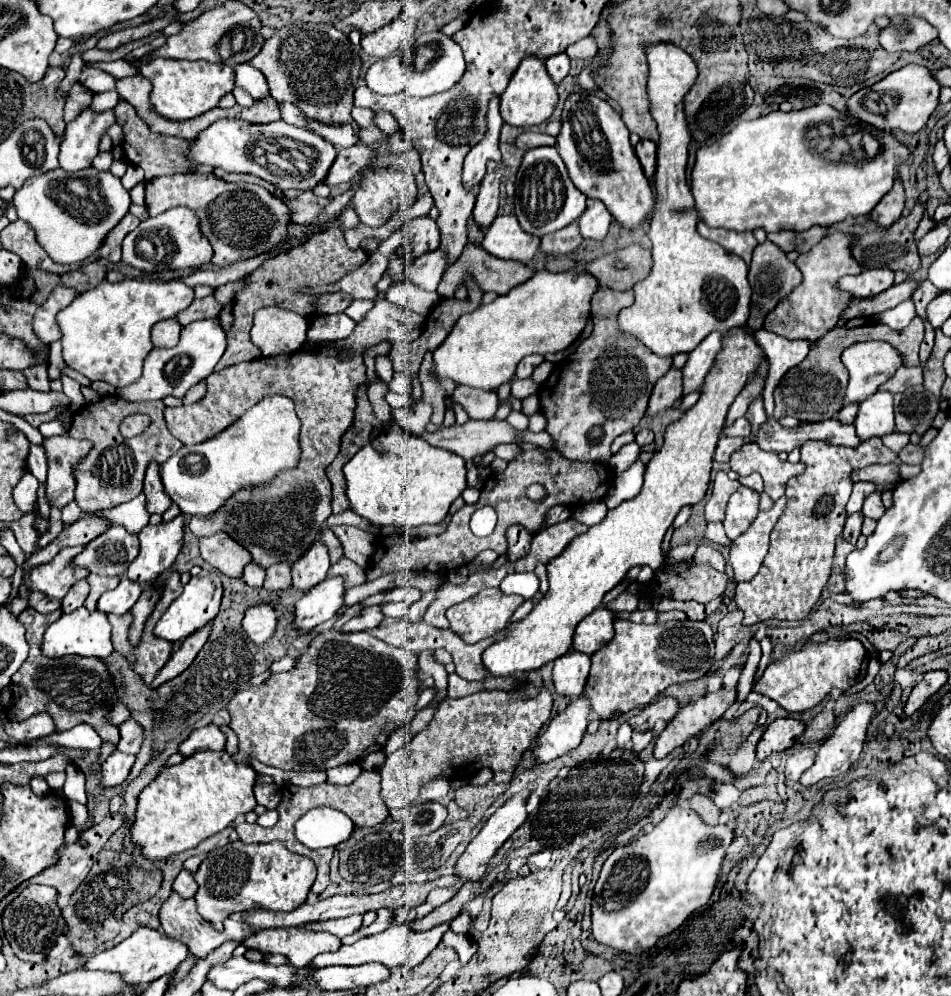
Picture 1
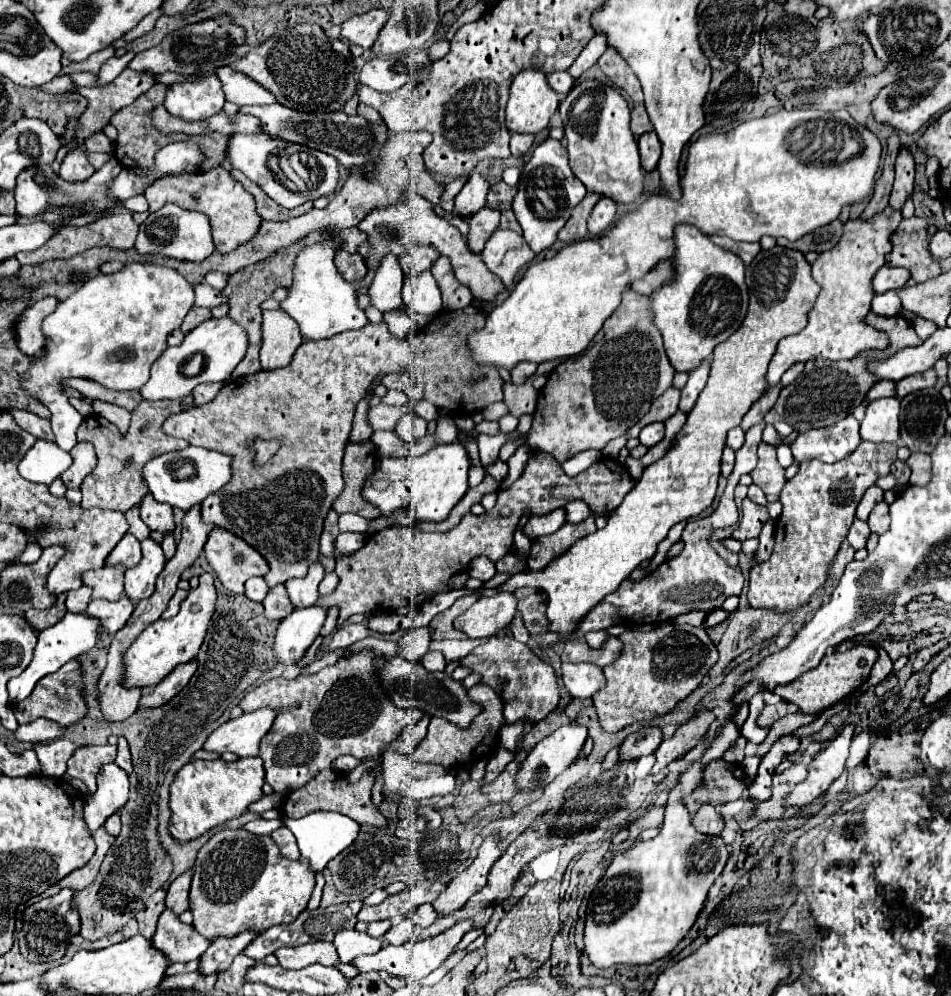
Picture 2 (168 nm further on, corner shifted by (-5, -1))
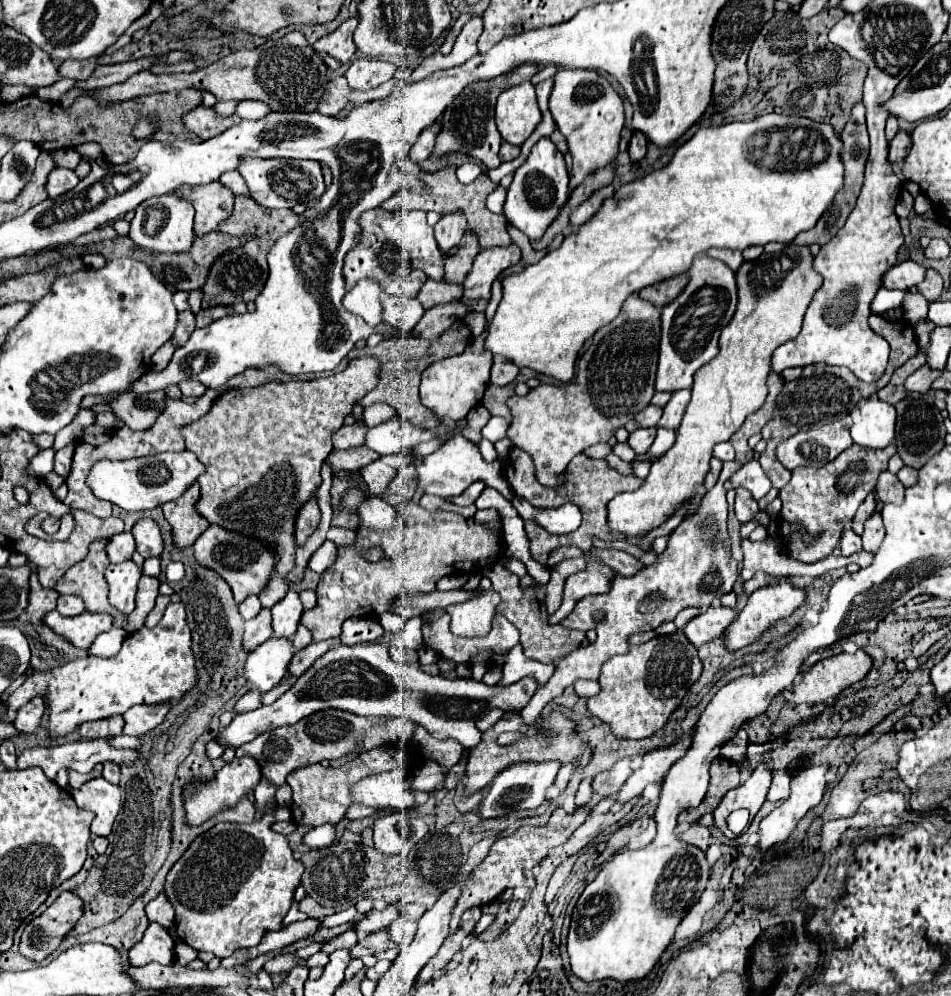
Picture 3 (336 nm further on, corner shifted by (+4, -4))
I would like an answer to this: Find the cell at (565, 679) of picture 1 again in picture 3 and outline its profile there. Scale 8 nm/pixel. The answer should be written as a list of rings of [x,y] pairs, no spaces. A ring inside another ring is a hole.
[[[576,680],[574,688],[576,688],[576,694],[582,698],[590,698],[600,692],[600,684],[596,680]]]

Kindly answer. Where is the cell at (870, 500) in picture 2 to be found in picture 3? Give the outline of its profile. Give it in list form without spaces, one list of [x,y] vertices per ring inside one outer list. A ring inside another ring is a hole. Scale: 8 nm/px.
[[[868,494],[866,500],[860,504],[854,520],[852,520],[852,530],[856,530],[858,534],[862,534],[864,522],[866,522],[874,512],[876,512],[876,496],[874,496],[874,494]]]

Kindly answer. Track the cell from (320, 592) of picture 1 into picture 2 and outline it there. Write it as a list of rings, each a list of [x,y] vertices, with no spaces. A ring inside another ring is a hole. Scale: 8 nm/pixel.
[[[319,605],[293,609],[293,613],[279,623],[275,635],[273,651],[277,661],[285,665],[295,665],[311,647],[311,643],[317,639],[325,623],[325,617],[327,617],[327,609]]]

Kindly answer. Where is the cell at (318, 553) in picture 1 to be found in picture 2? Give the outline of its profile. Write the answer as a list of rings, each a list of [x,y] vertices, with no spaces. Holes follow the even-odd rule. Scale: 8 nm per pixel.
[[[315,561],[309,567],[309,573],[303,579],[289,579],[285,583],[287,591],[289,591],[289,599],[293,603],[293,607],[309,607],[317,601],[317,585],[321,583],[321,579],[325,577],[325,567]]]

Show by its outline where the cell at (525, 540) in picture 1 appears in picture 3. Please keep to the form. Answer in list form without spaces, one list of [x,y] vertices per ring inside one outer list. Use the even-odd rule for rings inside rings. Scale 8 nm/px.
[[[456,434],[452,440],[448,440],[442,448],[438,448],[434,454],[426,456],[420,464],[418,464],[418,488],[424,490],[424,494],[434,494],[440,498],[448,498],[448,496],[460,496],[472,482],[486,482],[490,488],[498,490],[504,498],[512,500],[514,494],[508,488],[508,482],[504,480],[502,474],[502,462],[492,462],[486,464],[478,452],[478,446],[472,444],[470,440],[466,440],[462,434]]]

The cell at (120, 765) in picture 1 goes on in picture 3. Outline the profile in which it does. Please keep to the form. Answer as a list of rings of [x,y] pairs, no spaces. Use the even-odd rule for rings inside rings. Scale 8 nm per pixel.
[[[96,778],[86,782],[80,790],[72,792],[76,804],[84,810],[96,812],[96,820],[92,822],[94,836],[108,836],[112,832],[112,824],[122,808],[122,792],[118,786],[108,784],[104,778]]]

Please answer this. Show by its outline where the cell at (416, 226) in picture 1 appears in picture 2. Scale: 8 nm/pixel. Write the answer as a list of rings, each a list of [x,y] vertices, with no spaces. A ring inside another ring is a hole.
[[[417,245],[417,247],[411,247],[399,261],[403,265],[405,277],[413,277],[413,273],[423,273],[425,269],[431,269],[437,257],[439,257],[439,251],[435,247]]]

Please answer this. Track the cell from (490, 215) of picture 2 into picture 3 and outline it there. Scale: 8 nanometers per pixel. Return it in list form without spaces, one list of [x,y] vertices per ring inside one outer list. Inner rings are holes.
[[[466,232],[464,242],[458,246],[458,252],[454,256],[448,256],[444,262],[444,282],[462,284],[466,280],[478,252],[480,252],[480,244],[478,244],[476,236]]]

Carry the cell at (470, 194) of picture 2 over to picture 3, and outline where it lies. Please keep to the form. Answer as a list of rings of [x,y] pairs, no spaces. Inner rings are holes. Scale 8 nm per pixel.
[[[460,212],[442,216],[438,220],[438,224],[434,226],[434,236],[436,236],[440,252],[446,256],[450,252],[450,248],[458,246],[464,232],[466,232],[466,220],[464,220],[464,216]]]

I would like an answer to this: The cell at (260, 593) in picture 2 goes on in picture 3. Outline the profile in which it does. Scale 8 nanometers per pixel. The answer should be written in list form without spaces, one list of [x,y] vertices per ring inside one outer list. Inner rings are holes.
[[[250,596],[250,600],[240,604],[240,614],[242,614],[244,620],[250,620],[250,618],[254,618],[260,612],[260,608],[262,608],[260,600],[256,596]]]

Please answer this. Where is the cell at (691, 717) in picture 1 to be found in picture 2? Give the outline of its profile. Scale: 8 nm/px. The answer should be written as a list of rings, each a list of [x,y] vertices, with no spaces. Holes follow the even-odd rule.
[[[707,709],[707,711],[699,713],[697,717],[691,717],[687,723],[679,725],[677,731],[673,733],[673,737],[663,739],[663,743],[657,747],[657,751],[655,751],[657,761],[655,761],[653,769],[651,769],[651,773],[661,771],[669,761],[679,759],[689,749],[693,749],[701,741],[701,737],[707,733],[707,727],[713,721],[715,721],[715,715],[713,715],[713,711]]]

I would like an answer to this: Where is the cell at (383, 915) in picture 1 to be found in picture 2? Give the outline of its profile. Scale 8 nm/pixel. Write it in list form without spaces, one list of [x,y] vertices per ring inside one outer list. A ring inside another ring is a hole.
[[[355,929],[337,933],[333,943],[337,947],[341,963],[351,963],[355,957],[359,957],[363,953],[375,953],[377,949],[383,947],[383,943],[379,939],[373,939],[365,931],[355,931]]]

